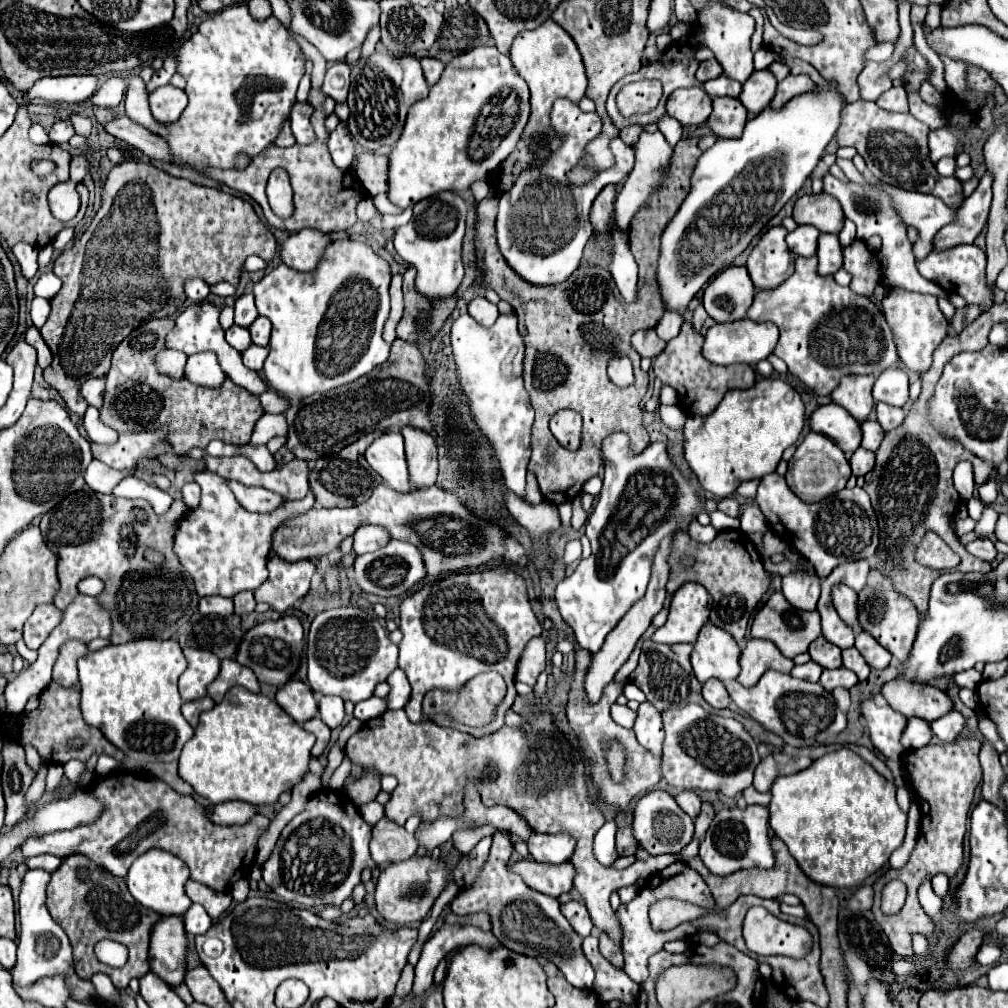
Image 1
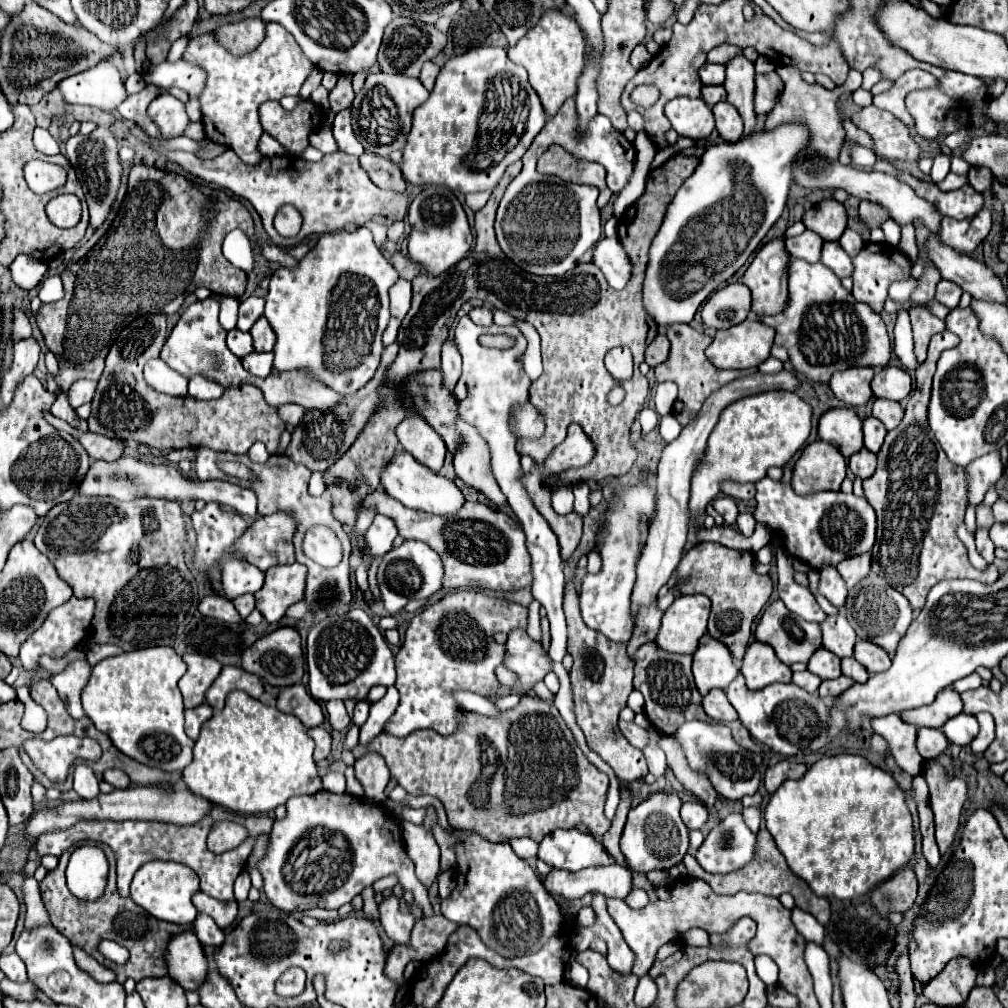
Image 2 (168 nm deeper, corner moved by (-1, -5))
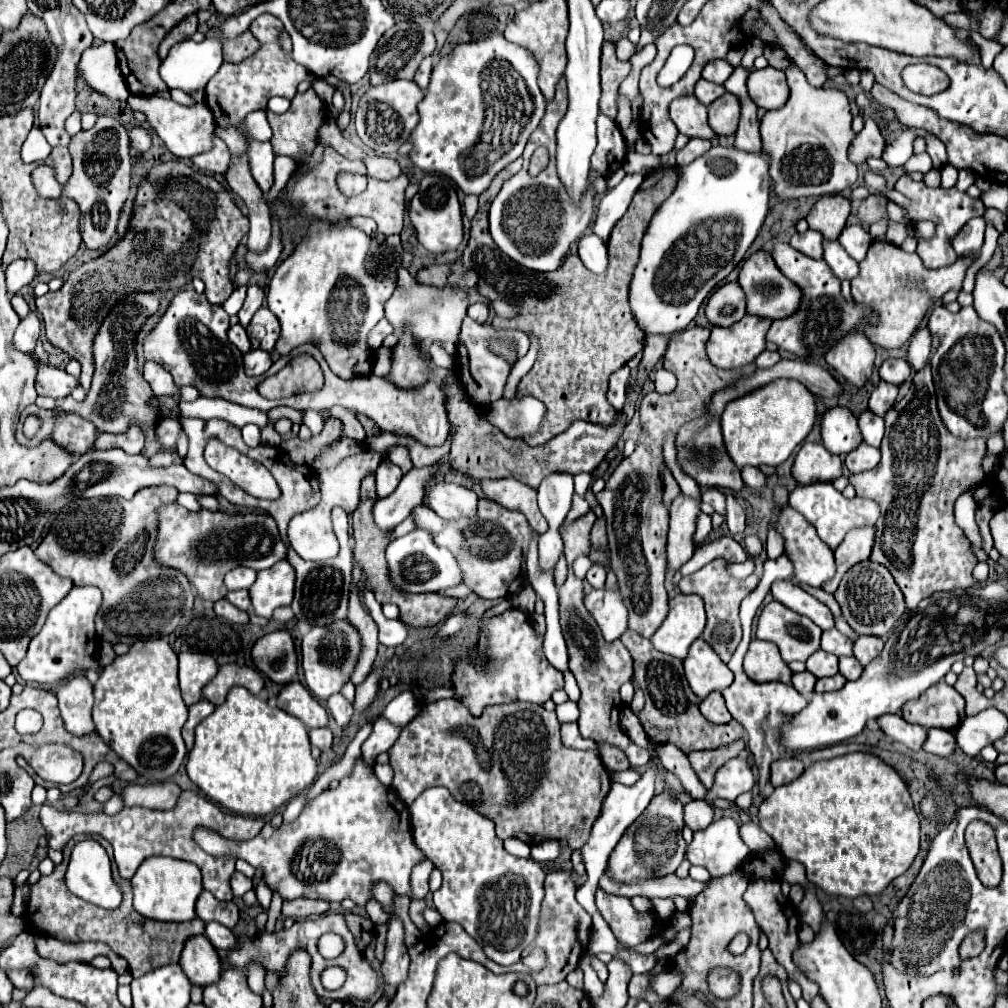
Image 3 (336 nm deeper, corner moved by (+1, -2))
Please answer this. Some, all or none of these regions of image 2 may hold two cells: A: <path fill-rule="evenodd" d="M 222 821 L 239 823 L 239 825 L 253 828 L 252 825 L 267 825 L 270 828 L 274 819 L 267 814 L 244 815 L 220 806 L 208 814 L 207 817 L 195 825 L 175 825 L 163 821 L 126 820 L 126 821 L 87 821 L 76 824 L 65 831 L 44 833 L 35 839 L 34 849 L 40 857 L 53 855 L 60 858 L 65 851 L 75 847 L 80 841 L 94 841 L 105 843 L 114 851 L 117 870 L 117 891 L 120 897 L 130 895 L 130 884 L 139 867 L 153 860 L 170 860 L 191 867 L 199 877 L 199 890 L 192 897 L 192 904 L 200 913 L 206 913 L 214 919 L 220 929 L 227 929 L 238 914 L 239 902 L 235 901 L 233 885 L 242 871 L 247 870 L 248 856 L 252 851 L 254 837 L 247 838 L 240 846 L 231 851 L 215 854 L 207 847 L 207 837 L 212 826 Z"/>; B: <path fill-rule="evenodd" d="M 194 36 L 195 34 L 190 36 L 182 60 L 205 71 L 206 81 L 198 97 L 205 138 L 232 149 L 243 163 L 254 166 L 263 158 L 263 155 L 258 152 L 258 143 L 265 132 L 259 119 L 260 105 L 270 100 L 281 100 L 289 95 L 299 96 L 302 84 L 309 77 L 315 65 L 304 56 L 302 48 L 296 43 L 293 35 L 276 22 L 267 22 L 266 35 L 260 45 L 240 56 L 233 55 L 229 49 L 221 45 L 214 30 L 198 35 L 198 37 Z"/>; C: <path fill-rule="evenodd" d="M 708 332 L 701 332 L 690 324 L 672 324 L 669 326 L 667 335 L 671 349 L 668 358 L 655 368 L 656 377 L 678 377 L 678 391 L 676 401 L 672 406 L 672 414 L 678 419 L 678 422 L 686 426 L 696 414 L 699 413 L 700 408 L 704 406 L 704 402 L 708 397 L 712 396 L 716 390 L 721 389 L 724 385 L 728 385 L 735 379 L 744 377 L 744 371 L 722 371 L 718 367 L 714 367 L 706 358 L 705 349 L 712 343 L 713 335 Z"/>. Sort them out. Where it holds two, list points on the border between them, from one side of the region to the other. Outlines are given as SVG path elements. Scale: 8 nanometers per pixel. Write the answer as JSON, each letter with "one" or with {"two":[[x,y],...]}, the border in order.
{"A":{"two":[[199,890],[214,898],[234,900]]},"B":"one","C":"one"}

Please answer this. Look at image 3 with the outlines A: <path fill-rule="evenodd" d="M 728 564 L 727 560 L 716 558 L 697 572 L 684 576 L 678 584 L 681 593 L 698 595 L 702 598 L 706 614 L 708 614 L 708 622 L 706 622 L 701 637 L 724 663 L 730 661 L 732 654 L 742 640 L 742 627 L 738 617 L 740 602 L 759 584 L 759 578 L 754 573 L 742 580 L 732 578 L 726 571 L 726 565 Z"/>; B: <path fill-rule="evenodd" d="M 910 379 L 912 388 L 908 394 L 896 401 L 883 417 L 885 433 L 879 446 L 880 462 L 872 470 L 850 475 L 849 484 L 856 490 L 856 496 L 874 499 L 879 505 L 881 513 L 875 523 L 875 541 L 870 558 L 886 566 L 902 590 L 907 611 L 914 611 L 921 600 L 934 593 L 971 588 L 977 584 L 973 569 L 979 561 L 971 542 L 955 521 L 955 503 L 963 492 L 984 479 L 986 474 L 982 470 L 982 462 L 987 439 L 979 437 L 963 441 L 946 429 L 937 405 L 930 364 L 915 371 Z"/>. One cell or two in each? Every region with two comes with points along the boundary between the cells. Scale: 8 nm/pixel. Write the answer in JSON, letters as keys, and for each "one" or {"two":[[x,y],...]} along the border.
{"A":"one","B":"one"}

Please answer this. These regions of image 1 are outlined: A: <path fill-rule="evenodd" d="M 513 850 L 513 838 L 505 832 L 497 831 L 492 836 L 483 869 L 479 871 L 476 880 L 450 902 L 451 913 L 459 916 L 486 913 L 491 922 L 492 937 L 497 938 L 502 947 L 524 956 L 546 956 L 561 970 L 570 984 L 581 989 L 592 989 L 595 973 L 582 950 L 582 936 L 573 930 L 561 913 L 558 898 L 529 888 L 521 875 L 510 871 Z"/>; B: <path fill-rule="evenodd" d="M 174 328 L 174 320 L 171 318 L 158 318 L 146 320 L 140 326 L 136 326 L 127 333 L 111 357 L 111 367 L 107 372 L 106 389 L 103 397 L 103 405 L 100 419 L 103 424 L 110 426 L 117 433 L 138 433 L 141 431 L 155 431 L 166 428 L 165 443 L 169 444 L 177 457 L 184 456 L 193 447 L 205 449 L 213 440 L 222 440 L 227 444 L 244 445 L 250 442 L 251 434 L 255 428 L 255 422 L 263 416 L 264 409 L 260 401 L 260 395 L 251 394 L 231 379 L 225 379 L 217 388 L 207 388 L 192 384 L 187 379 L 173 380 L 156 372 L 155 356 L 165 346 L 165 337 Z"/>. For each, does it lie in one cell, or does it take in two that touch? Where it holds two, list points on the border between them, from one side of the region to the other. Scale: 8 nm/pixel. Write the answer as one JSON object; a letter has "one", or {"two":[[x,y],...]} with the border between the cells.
{"A":"one","B":"one"}

